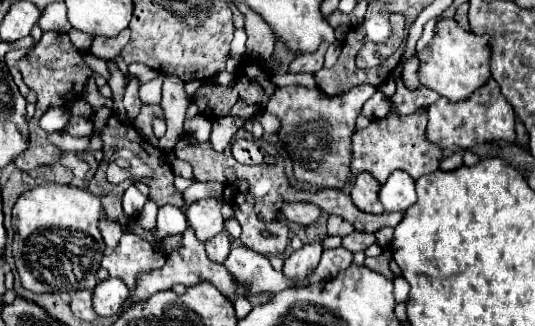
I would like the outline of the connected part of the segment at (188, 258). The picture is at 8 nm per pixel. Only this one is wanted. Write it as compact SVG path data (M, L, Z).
M188 226L184 230L184 238L182 238L182 246L178 250L174 250L172 254L168 254L166 258L166 264L160 268L160 270L152 270L152 272L146 272L144 276L140 276L138 280L138 286L136 290L130 294L132 300L144 300L148 296L152 296L154 292L160 292L160 290L170 290L174 284L184 284L184 286L192 286L192 284L200 284L200 282L210 282L214 284L230 302L236 302L238 294L236 294L236 278L226 270L224 264L216 264L212 260L208 260L208 254L206 254L206 248L204 244L196 238L194 234L194 228Z

